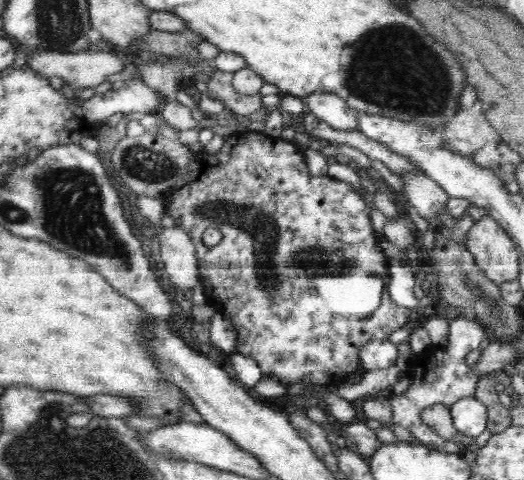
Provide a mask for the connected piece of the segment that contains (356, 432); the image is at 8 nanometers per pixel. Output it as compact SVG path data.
M329 418L326 423L321 423L320 425L326 435L331 432L332 428L338 436L346 438L347 446L358 452L365 459L369 458L383 444L377 439L375 430L369 429L366 423L357 420L341 424Z

